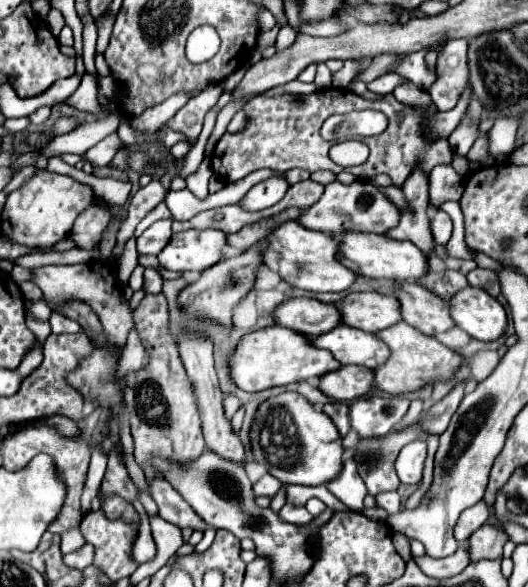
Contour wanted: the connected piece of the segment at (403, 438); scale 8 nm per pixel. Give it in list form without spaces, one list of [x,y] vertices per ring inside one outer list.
[[[419,423],[403,431],[391,431],[383,439],[365,439],[355,449],[355,459],[359,463],[359,475],[367,485],[369,495],[379,495],[385,491],[397,491],[401,481],[395,473],[395,459],[403,445],[421,437]]]

